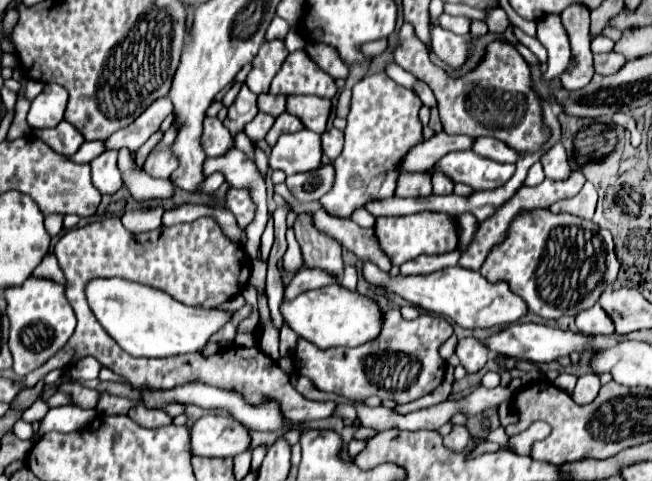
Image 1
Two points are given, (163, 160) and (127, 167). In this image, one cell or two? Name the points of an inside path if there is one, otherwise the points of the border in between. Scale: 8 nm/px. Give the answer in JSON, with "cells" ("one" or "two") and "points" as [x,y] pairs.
{"cells":"two","points":[[143,168],[150,176],[153,176],[154,178],[169,179]]}

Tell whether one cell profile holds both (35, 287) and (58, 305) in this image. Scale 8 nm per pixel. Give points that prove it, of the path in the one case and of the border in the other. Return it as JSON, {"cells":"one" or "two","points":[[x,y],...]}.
{"cells":"one","points":[[49,293]]}

